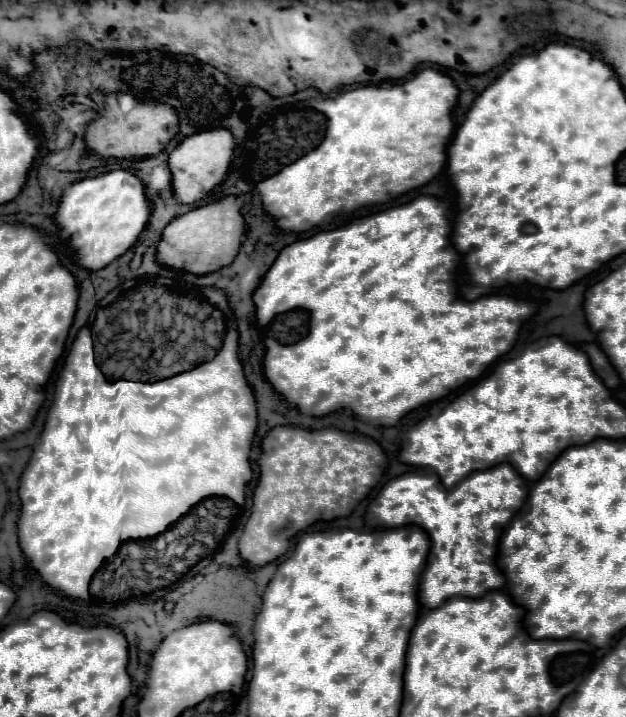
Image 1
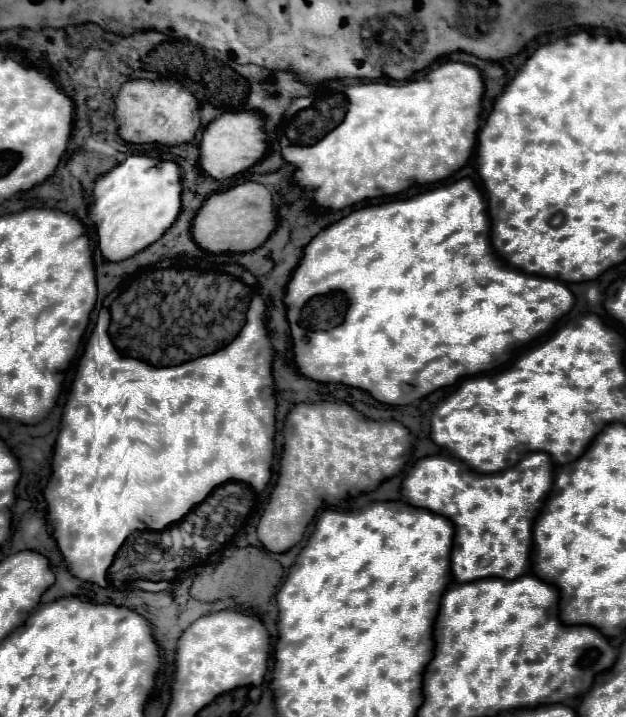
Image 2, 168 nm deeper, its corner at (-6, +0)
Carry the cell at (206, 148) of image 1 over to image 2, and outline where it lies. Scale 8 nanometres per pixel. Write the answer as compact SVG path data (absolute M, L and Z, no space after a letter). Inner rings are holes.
M255 111L223 113L203 131L197 163L201 163L201 171L205 171L205 175L209 175L211 179L225 181L251 167L255 161L263 157L263 153L265 153L265 133L261 115Z

